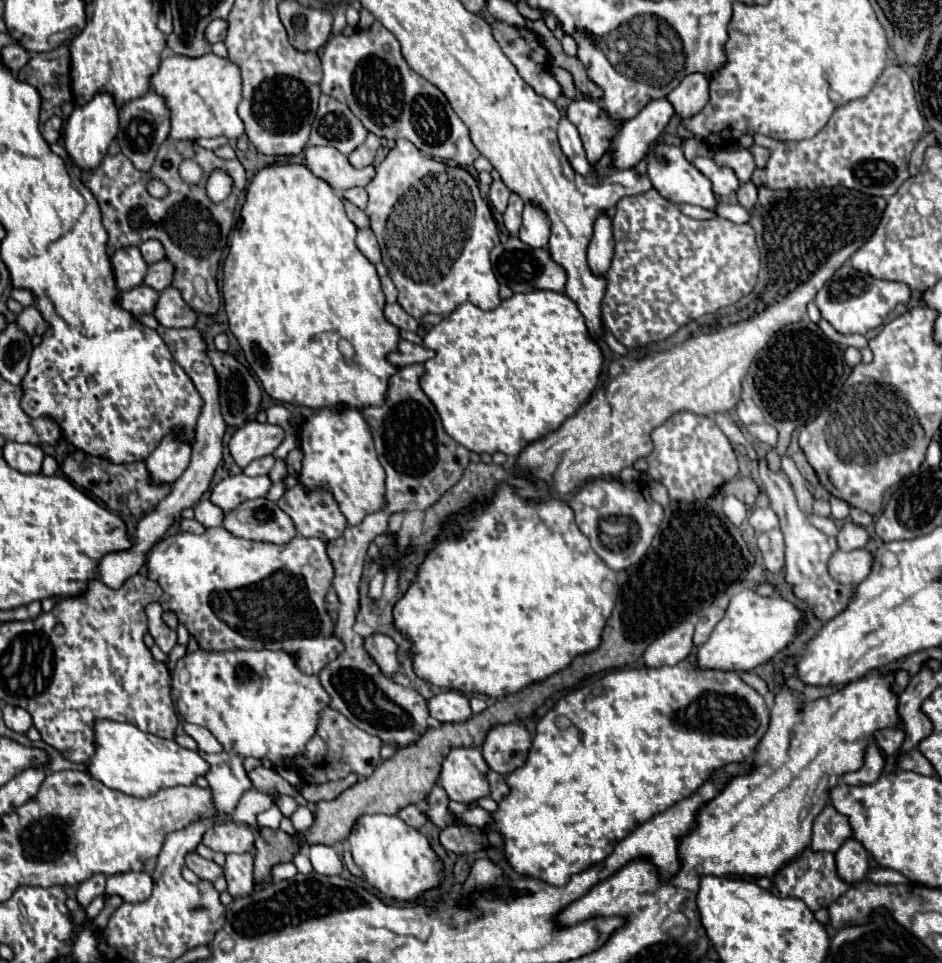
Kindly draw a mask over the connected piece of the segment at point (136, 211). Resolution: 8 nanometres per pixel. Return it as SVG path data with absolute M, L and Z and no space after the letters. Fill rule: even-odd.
M165 139L165 143L161 145L155 165L151 167L151 171L145 175L143 171L137 171L133 167L133 163L129 159L125 159L125 155L107 155L99 167L89 169L89 171L81 171L81 181L89 187L89 191L95 195L101 213L103 213L103 225L107 229L109 241L107 241L107 253L113 255L119 247L123 247L123 243L119 241L121 235L129 235L135 233L139 235L143 241L147 239L157 239L161 241L169 263L173 263L175 273L173 273L173 287L177 287L177 291L181 291L181 297L185 299L185 303L197 311L197 315L217 315L219 311L219 291L217 291L217 269L219 269L219 259L227 241L227 235L231 231L233 225L233 213L235 213L235 205L237 205L237 195L245 189L247 179L245 179L245 169L241 165L239 159L221 159L217 157L213 151L201 149L195 141L173 141L173 139ZM169 159L173 163L171 169L163 169L161 163ZM185 159L193 159L197 165L201 165L203 169L203 181L197 185L189 185L179 177L177 167L181 165L181 161ZM215 167L223 167L229 171L229 175L233 177L233 193L231 197L227 197L221 205L213 205L209 203L207 195L205 195L205 181L209 177L209 173ZM145 177L147 179L161 179L167 187L169 187L169 195L165 199L153 199L149 197L149 193L145 191ZM195 275L201 275L207 281L207 291L211 295L211 305L203 303L199 299L199 295L195 293L193 287L193 279Z

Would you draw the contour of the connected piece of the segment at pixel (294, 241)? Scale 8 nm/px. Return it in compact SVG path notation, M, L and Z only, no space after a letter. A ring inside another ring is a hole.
M271 163L263 169L259 169L247 187L245 203L241 207L239 227L233 229L233 233L231 233L229 255L227 255L225 265L223 265L223 299L225 299L225 311L229 317L231 333L237 337L251 369L255 371L255 375L263 383L265 391L277 401L291 403L291 405L303 405L303 407L311 407L311 409L341 407L343 403L361 409L367 405L381 405L385 399L387 381L397 371L397 367L387 363L385 357L397 349L399 329L393 327L383 317L385 297L381 291L379 275L377 275L375 267L365 259L365 255L357 249L355 235L357 235L357 227L347 219L343 199L335 193L335 189L329 183L325 183L325 179L317 179L317 175L313 175L307 169L307 165L303 165L303 163ZM339 339L347 339L353 345L353 349L355 349L353 357L345 357L339 351Z

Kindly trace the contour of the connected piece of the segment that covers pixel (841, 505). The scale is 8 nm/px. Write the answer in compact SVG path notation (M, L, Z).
M830 497L831 515L836 520L845 519L850 512L850 505L837 497Z

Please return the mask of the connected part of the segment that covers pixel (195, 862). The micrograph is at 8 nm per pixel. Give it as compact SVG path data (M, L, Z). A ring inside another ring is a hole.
M191 851L189 855L185 855L185 865L187 865L199 879L215 881L219 875L223 875L223 869L221 869L217 863L203 859L201 855L197 855L197 851Z

